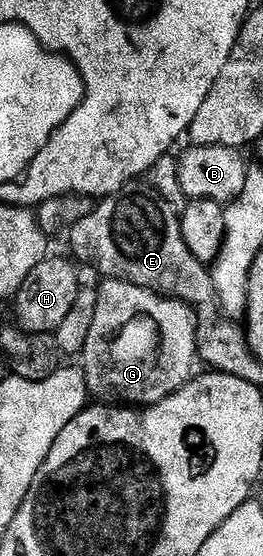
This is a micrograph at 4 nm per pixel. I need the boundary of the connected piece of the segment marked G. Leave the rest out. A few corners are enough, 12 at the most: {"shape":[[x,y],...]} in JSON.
{"shape":[[98,286],[81,354],[99,403],[161,403],[196,372],[197,313]]}

